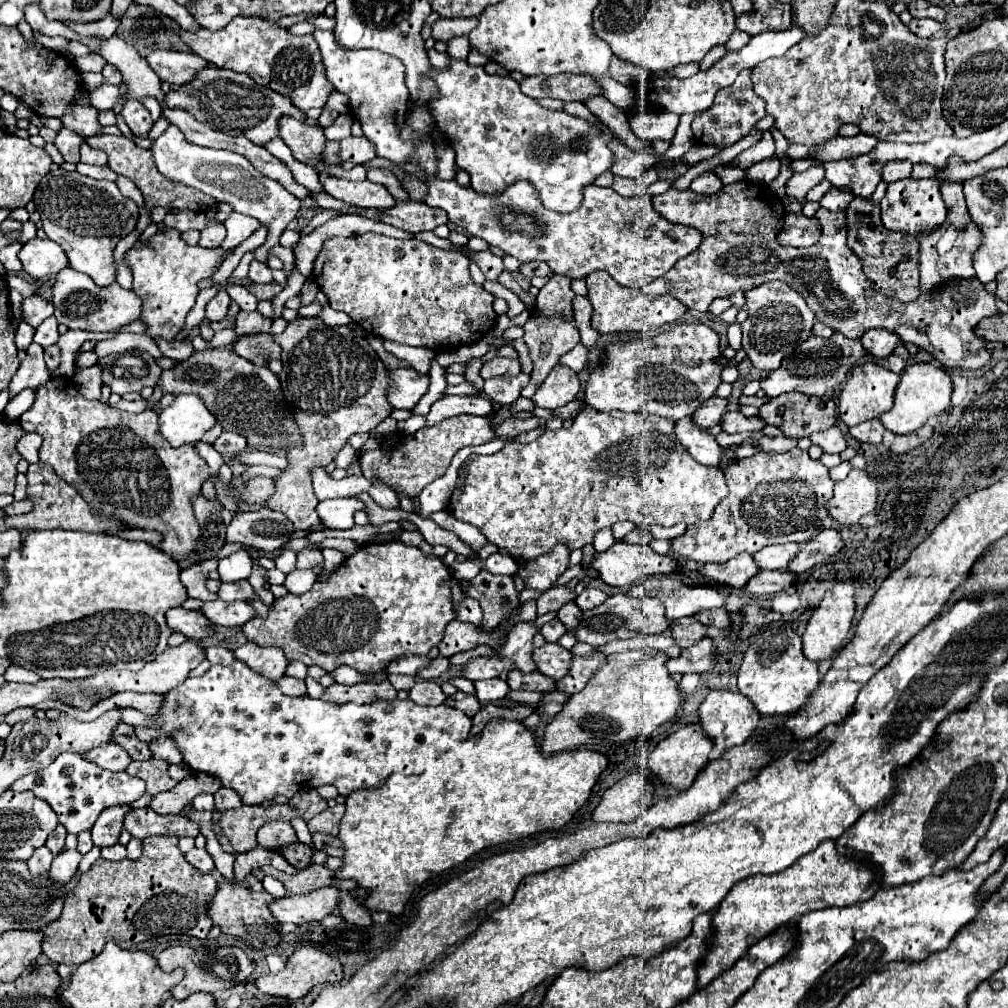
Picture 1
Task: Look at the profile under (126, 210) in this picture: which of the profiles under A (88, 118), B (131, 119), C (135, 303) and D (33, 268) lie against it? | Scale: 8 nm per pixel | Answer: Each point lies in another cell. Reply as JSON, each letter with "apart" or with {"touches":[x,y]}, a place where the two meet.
{"A":"apart","B":"apart","C":{"touches":[90,277]},"D":{"touches":[61,247]}}

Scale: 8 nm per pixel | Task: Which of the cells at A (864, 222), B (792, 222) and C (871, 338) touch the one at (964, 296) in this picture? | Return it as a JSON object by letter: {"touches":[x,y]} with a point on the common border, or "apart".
{"A":{"touches":[866,273]},"B":{"touches":[795,246]},"C":{"touches":[883,329]}}

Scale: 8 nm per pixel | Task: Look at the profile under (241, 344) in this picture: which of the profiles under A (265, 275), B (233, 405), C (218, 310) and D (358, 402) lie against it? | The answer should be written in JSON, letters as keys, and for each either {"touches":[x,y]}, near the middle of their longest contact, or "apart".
{"A":"apart","B":{"touches":[243,357]},"C":"apart","D":{"touches":[278,344]}}

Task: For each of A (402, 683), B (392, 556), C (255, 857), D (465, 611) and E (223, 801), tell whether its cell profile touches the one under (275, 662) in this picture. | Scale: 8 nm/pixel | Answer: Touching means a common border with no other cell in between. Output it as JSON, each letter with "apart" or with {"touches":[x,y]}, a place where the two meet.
{"A":"apart","B":{"touches":[271,646]},"C":"apart","D":"apart","E":"apart"}

